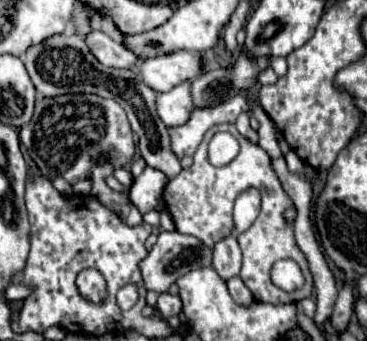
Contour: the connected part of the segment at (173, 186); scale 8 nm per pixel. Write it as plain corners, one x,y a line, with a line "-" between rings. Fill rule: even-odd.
220,124
220,126
212,128
212,132
220,132
220,130
230,130
238,138
240,154
228,166
214,168
206,160
206,138
202,140
202,144
198,146
198,150
194,154
194,164
190,168
182,170
164,188
164,202
166,202
166,208
172,216
176,230
184,232
184,234
192,234
198,240
202,240
208,248
214,248
216,242
224,240
232,232
232,206
234,206
234,200
238,198
238,194
242,194
248,188
256,188
262,196
260,216
250,226
250,230
246,230
244,234
238,236
238,244
242,248
242,272
240,272
242,282
254,294
254,300
258,300
258,302
288,304
288,302
298,302
302,298
312,296
314,280
312,280
312,274
308,268
308,260
294,240
294,222
288,222
282,216
288,208
292,208
292,200
284,192
276,172
272,170
270,156
258,144
252,144
250,140
246,140
236,130
234,124
-
280,258
292,258
300,264
304,278
306,278
306,284
302,290
296,290
292,294
268,292
268,286
272,286
270,284
270,268
272,268
274,260
280,260

